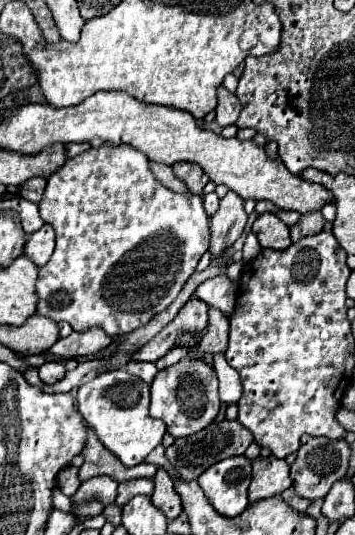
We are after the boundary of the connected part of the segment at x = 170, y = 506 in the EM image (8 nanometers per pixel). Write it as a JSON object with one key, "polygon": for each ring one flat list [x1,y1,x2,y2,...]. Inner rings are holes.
{"polygon":[[158,467,152,481,154,481,154,493,150,497,152,505,160,509,168,519,178,517,182,513,182,503,174,491,174,481,168,477,168,473,162,467]]}

